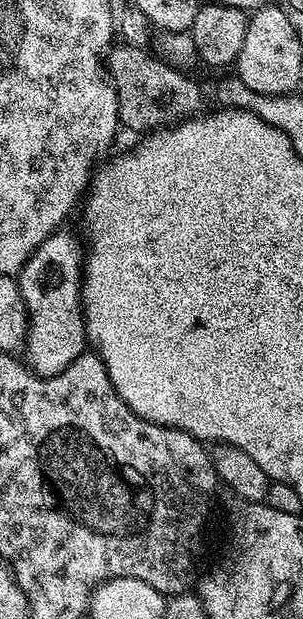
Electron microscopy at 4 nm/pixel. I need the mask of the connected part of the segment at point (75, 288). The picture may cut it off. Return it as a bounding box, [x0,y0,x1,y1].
[16,231,87,377]

